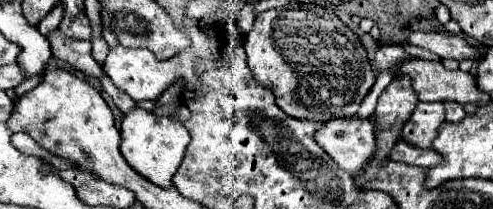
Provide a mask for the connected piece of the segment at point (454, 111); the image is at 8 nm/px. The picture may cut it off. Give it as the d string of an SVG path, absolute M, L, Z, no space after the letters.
M445 101L445 111L447 111L447 119L449 121L461 121L465 117L465 111L459 103L449 103Z

